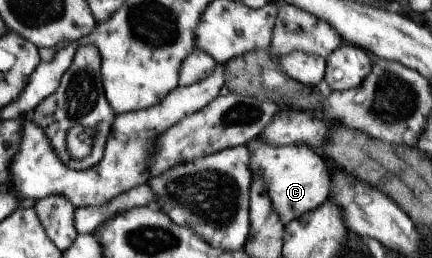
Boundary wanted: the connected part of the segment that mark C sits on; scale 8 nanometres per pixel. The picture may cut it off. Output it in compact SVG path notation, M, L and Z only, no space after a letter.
M257 139L246 144L250 152L252 179L259 177L266 186L266 193L279 222L286 225L295 217L311 212L330 195L330 171L313 148L305 145L271 146Z

